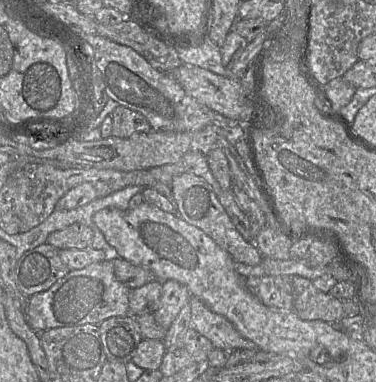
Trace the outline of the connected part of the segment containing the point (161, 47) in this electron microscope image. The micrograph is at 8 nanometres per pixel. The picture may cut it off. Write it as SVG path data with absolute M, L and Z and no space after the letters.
M128 19L115 25L97 22L96 30L99 36L132 48L162 72L173 71L183 64L174 47L164 44Z

